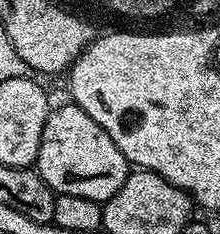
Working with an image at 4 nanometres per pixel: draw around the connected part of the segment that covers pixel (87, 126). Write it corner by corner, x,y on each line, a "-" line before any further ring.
66,102
52,107
47,115
45,131
41,134
41,150
37,150
34,167
39,177
56,194
78,194
80,198
89,198
106,202
125,186
129,165
125,154
117,150
117,142
85,114
74,102

